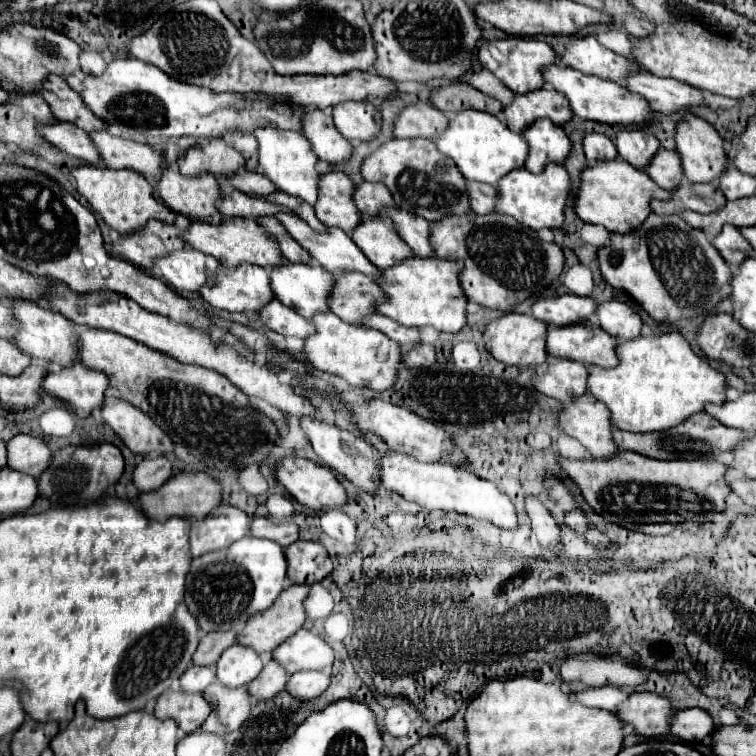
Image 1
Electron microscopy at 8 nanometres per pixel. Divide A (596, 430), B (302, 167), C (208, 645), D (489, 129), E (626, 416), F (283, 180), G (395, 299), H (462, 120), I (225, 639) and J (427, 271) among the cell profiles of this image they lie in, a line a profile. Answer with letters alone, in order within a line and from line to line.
A
B F
C I
D H
E
G J

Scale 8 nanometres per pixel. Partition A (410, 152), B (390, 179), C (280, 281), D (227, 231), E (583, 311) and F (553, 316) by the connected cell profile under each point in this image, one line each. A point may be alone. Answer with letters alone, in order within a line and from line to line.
A B
C
D
E F

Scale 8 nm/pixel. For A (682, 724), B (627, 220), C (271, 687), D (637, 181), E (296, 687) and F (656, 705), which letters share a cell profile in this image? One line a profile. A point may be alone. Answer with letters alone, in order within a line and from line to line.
A
B D
C
E
F

